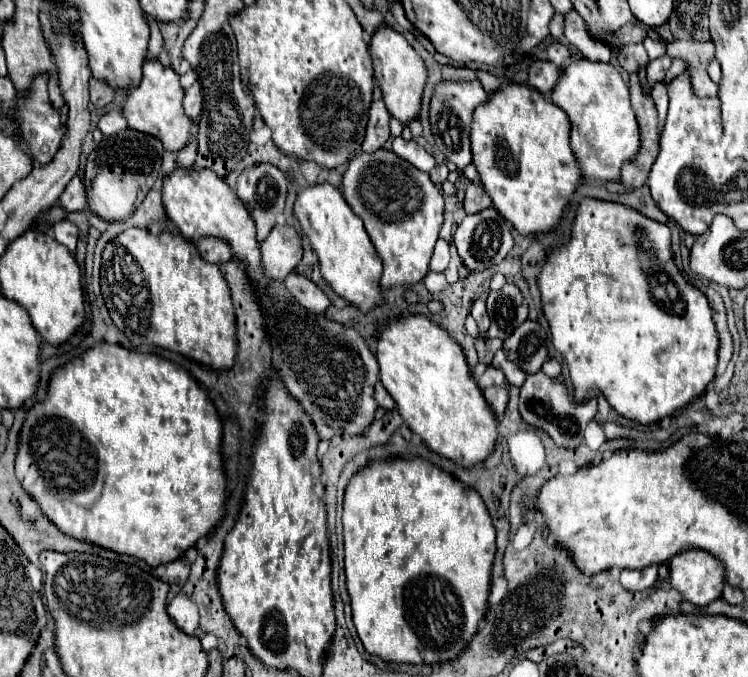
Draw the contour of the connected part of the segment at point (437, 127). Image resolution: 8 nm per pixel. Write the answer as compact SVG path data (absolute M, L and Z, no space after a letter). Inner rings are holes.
M441 80L435 86L429 106L429 124L435 138L435 144L451 160L459 170L471 164L471 146L469 146L469 126L471 126L471 112L487 100L487 92L481 88L477 80Z

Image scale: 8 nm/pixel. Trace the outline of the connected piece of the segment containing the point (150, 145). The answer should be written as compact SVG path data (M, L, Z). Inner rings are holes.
M127 128L105 138L93 154L87 156L85 166L85 192L91 210L103 220L127 220L161 176L161 156L161 140L155 140L155 136L147 136L139 130Z

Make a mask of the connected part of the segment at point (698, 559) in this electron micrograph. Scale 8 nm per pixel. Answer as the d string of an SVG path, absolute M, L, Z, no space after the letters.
M683 550L669 560L671 586L695 606L707 606L721 598L723 566L705 550Z

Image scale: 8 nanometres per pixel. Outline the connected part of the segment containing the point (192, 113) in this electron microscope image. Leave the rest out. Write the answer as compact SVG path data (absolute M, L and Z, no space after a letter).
M195 82L195 84L185 92L185 98L183 98L183 110L185 110L185 114L187 114L191 120L195 120L195 118L199 116L201 104L203 104L203 94L201 94L199 88L201 88L199 82Z

